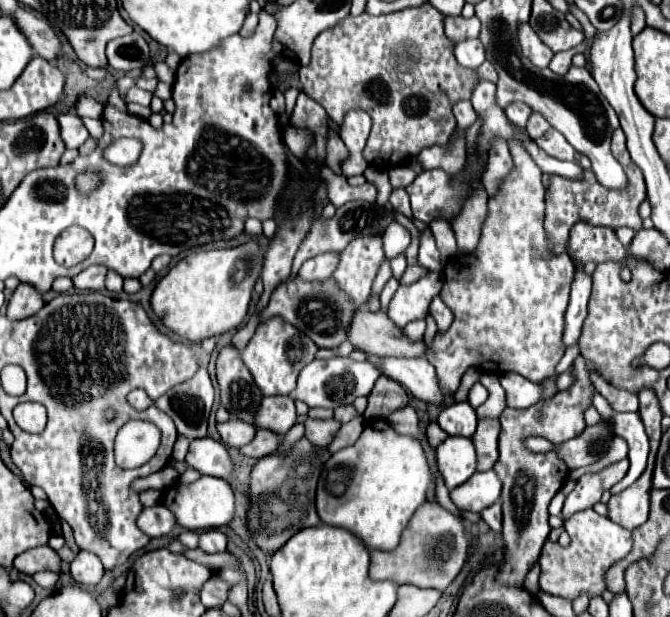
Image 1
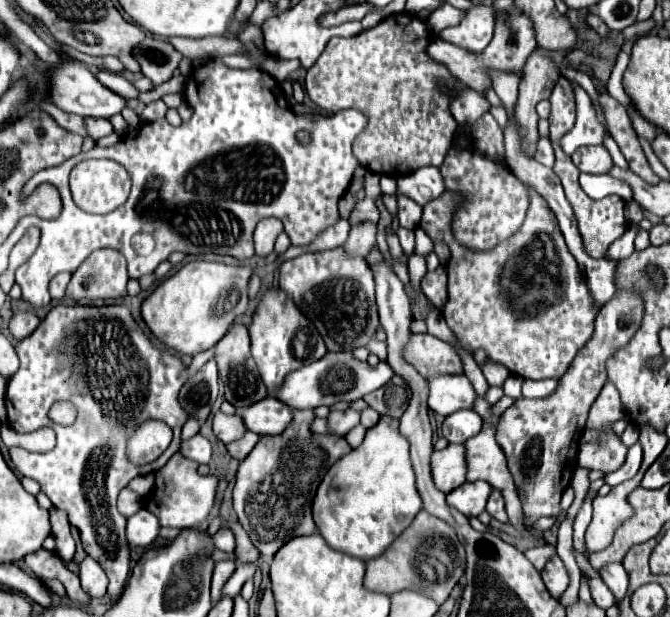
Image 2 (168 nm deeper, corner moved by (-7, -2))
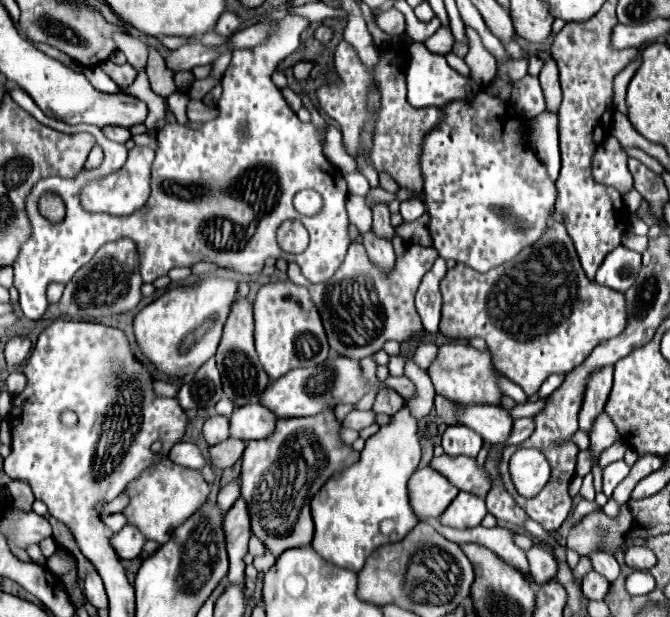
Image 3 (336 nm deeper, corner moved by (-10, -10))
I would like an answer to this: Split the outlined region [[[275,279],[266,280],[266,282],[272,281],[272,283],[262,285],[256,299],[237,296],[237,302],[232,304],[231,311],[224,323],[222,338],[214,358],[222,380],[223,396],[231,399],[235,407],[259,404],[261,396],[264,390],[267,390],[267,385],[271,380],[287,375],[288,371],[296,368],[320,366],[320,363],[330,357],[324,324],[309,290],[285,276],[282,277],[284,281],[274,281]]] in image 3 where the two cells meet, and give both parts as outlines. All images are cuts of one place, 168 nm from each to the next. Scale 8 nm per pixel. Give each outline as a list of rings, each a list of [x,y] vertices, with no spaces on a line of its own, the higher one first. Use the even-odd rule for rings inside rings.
[[[285,276],[282,277],[284,281],[275,279],[266,280],[272,283],[262,285],[256,299],[252,297],[255,348],[261,367],[271,380],[287,375],[288,371],[296,368],[320,366],[330,357],[324,324],[309,290]]]
[[[237,296],[237,302],[232,304],[224,323],[222,338],[214,356],[222,380],[223,396],[231,399],[235,407],[259,404],[264,390],[267,390],[267,385],[271,381],[264,368],[261,367],[257,355],[253,337],[254,327],[252,299]]]

